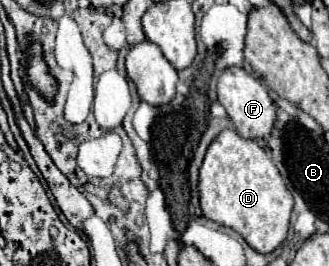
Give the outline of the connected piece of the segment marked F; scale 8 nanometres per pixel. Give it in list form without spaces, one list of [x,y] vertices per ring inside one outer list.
[[[226,68],[218,78],[218,102],[226,108],[236,132],[248,140],[266,140],[274,130],[276,104],[262,80],[254,78],[244,68]]]

